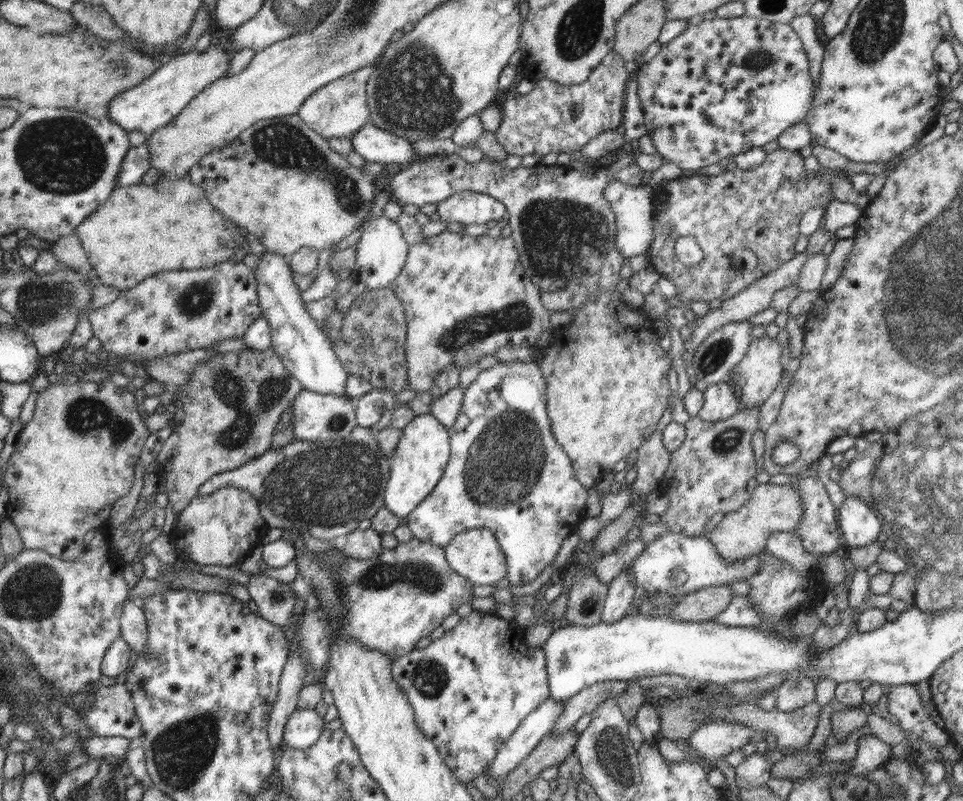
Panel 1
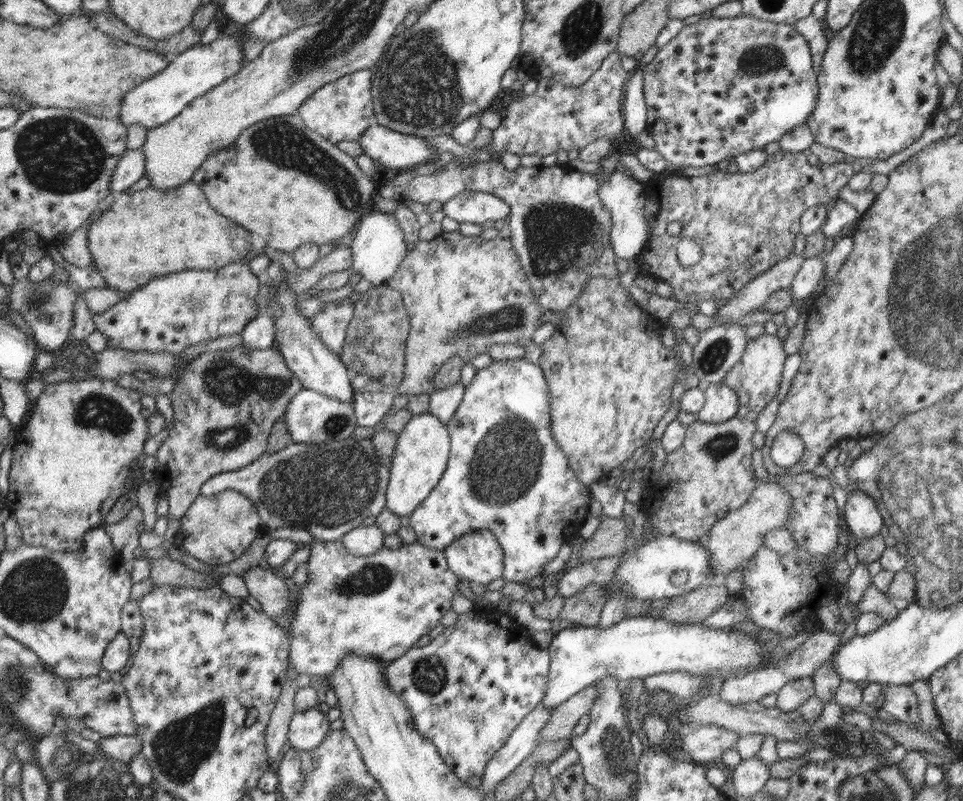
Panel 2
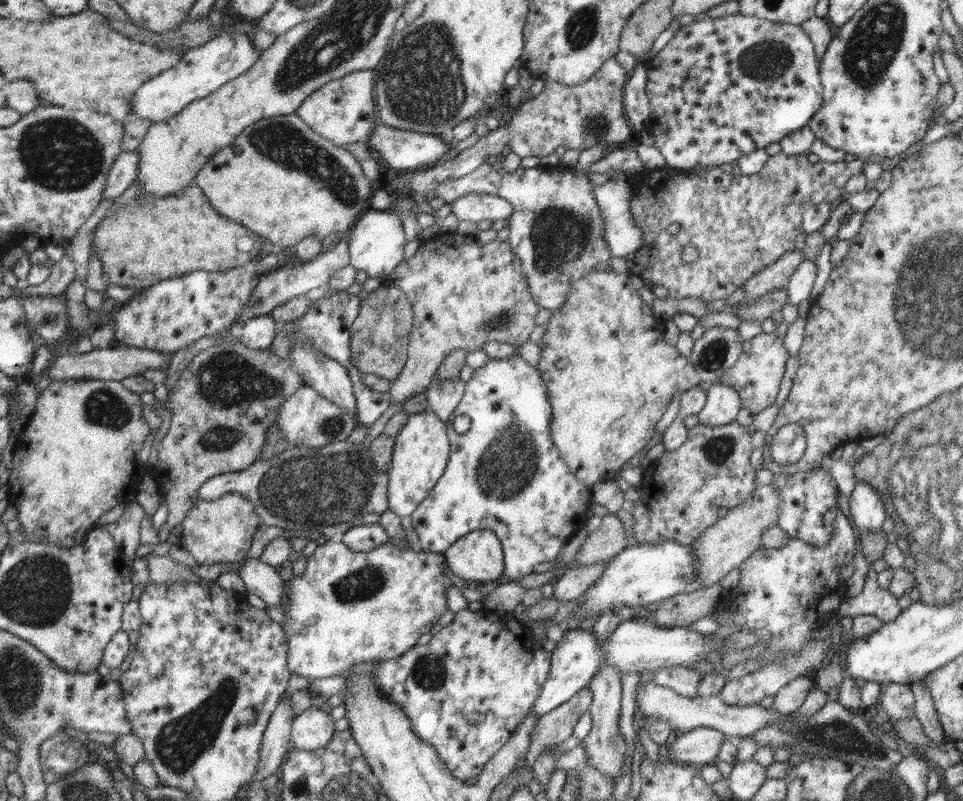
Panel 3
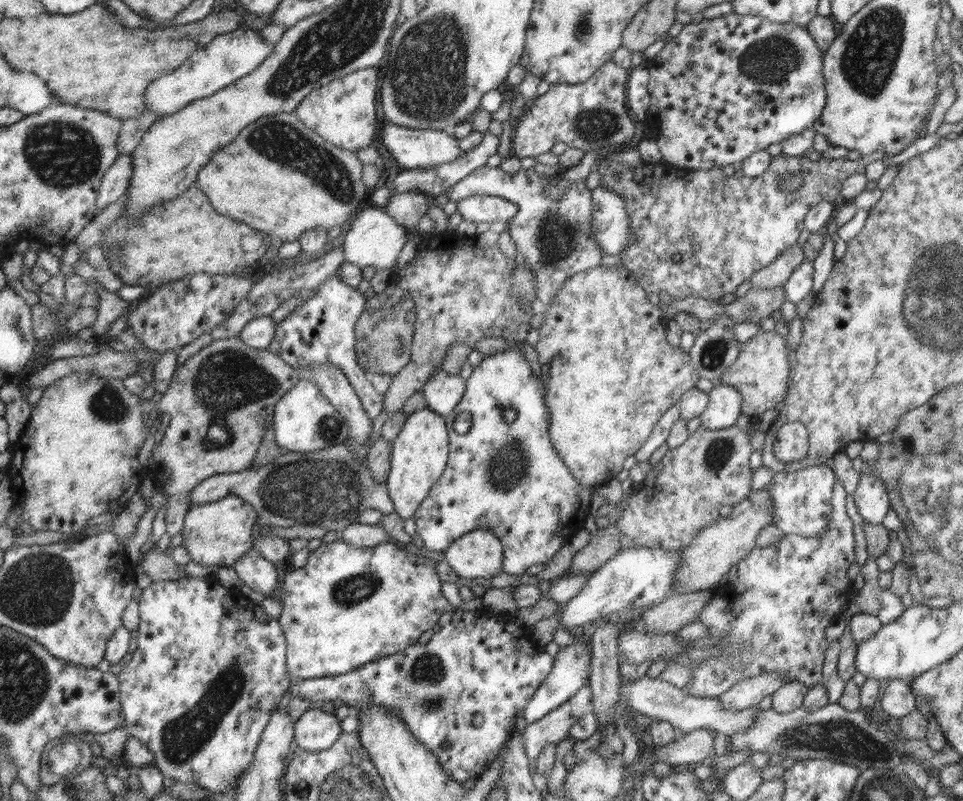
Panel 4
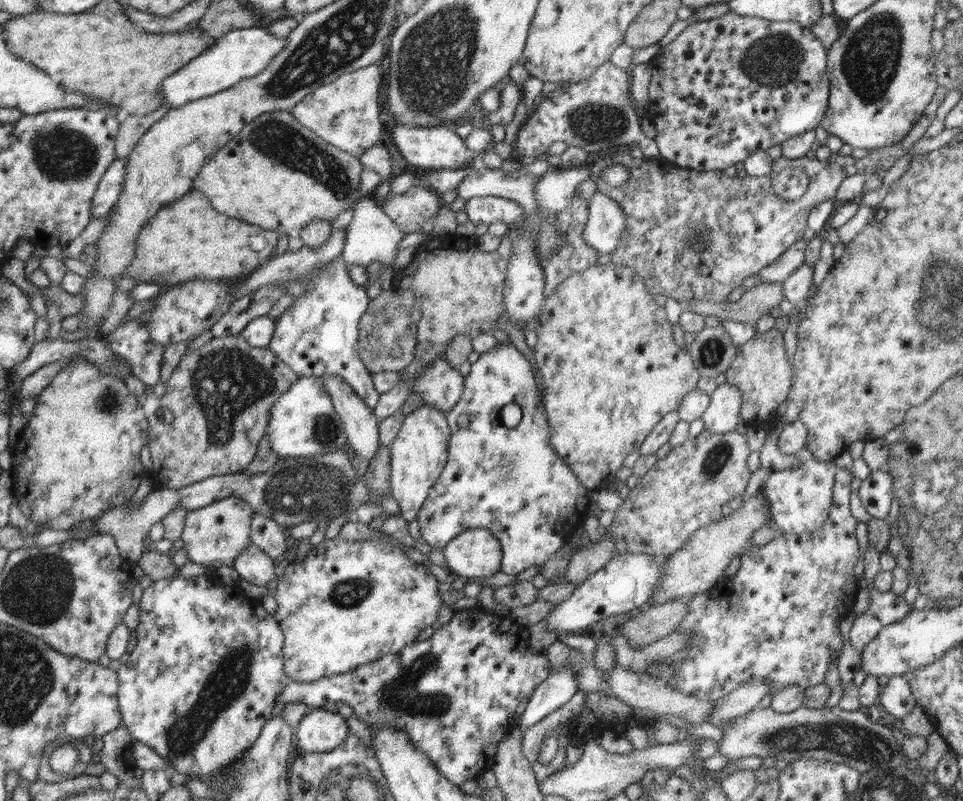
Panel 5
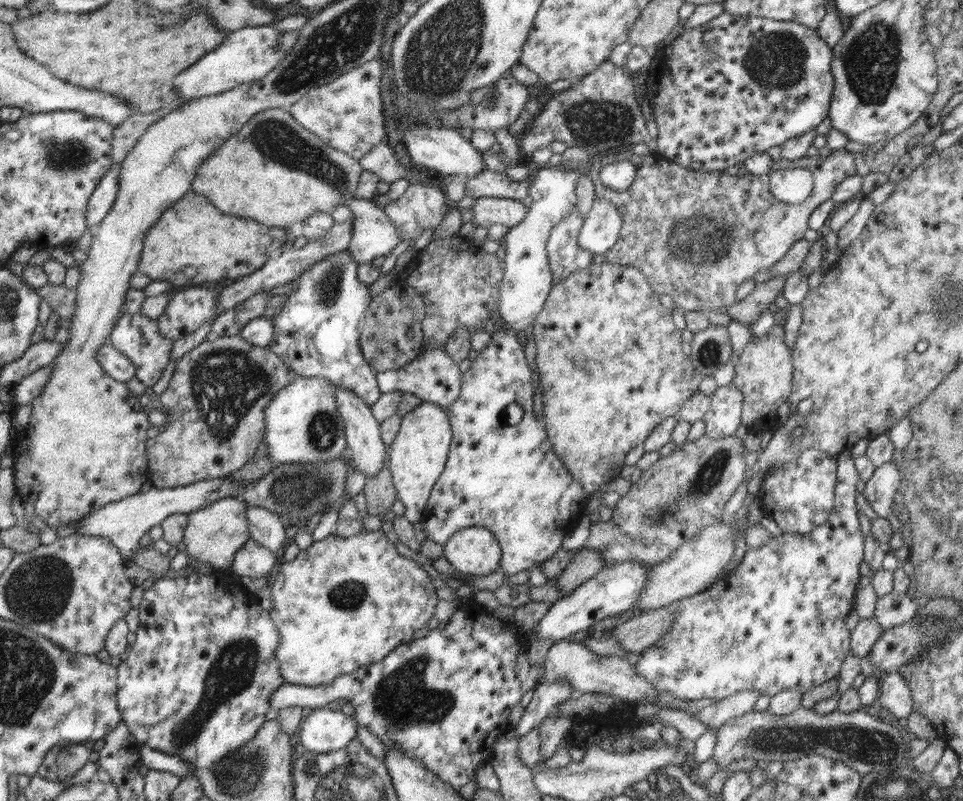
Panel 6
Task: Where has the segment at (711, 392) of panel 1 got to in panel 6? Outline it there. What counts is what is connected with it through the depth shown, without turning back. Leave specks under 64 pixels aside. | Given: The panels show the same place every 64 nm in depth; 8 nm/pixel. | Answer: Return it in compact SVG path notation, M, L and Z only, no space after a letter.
M734 384L718 387L710 396L710 408L704 415L705 434L721 439L736 434L741 428L743 394Z

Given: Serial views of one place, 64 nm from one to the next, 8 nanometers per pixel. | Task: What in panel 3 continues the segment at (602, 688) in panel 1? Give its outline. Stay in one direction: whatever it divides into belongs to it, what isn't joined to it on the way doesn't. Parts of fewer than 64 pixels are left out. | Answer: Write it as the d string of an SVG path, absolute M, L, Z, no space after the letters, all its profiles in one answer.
M587 687L574 694L568 702L543 714L532 731L526 761L531 765L547 746L558 745L572 737L580 715L589 710L591 703L592 692Z

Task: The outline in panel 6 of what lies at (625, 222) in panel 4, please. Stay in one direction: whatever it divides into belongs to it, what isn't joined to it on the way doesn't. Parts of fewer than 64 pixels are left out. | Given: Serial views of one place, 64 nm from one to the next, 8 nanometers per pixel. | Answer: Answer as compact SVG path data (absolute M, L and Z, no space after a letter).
M594 199L592 210L577 236L579 245L589 253L604 255L619 239L622 216L606 199Z

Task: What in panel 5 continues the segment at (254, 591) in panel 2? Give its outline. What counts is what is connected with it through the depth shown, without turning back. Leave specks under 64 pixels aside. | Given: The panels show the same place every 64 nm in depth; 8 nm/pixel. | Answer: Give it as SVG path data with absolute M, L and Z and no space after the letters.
M251 543L232 564L245 587L249 585L268 586L274 580L275 564L270 556Z

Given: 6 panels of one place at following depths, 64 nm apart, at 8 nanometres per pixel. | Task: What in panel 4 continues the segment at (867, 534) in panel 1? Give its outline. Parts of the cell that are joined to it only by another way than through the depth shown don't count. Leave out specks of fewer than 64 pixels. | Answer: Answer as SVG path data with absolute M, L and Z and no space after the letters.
M873 474L860 476L853 496L858 514L865 522L882 524L891 505L887 501L885 484L879 476Z

